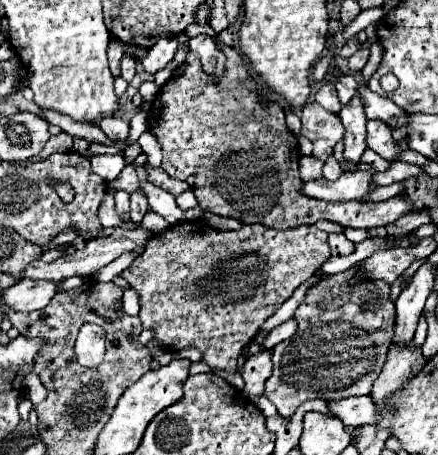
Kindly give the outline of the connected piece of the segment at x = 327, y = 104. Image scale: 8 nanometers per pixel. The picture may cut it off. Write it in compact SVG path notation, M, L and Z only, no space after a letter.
M334 72L334 76L332 76L330 86L322 86L322 88L316 92L316 102L322 104L328 112L338 114L340 108L342 108L342 104L340 104L340 100L338 100L336 90L334 90L334 82L336 82L336 72Z

